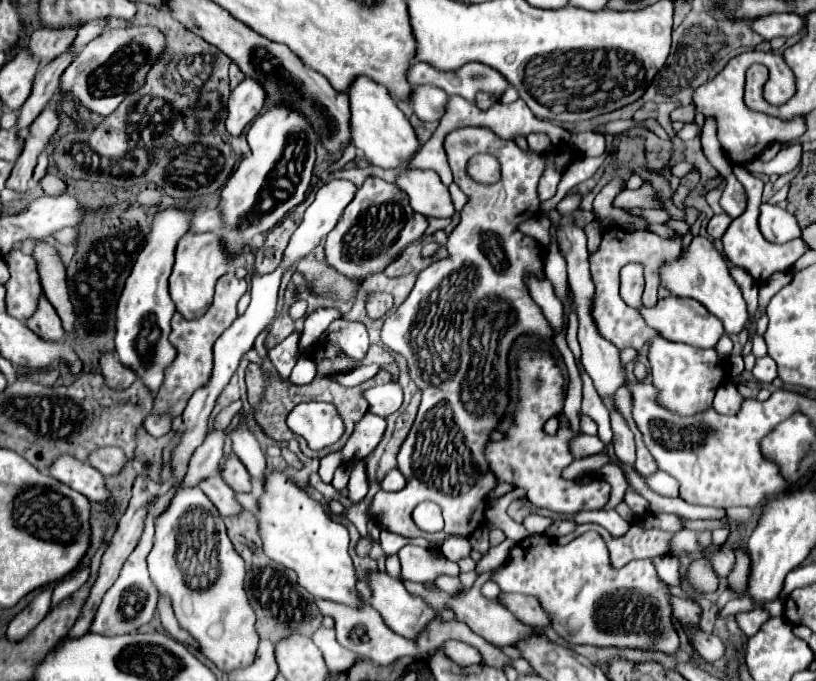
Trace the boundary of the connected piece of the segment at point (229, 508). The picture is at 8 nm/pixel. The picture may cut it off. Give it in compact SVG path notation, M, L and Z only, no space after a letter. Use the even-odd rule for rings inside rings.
M212 474L210 478L202 480L200 488L224 518L232 518L242 512L242 506L236 500L236 492L232 492L232 488L220 478L220 474Z

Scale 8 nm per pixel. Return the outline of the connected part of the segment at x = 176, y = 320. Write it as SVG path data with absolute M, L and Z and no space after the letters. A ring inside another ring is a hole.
M226 272L222 278L218 278L216 282L216 294L214 294L214 302L208 308L208 312L196 320L184 320L180 314L174 314L172 318L172 332L170 332L170 342L176 346L178 354L176 360L172 362L172 366L168 366L166 370L166 380L158 392L156 398L156 406L154 412L170 412L172 416L178 416L184 412L184 406L188 404L188 398L200 388L208 384L208 378L212 376L212 346L216 342L216 338L236 320L236 304L238 300L244 296L248 284L242 278L236 278L234 272Z

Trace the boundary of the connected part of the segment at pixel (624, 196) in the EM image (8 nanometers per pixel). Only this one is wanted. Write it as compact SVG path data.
M644 182L638 190L622 190L614 200L614 206L622 208L648 208L648 210L664 210L664 202L654 190L650 182Z

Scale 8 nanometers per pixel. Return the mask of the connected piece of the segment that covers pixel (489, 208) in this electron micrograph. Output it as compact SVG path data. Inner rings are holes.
M486 128L452 130L444 138L444 150L454 174L454 182L470 200L460 212L460 224L448 238L448 258L438 260L420 272L410 296L398 310L384 318L380 330L382 344L388 350L404 356L410 378L422 392L422 404L418 408L418 416L412 424L412 430L402 442L396 456L398 468L408 480L406 486L398 492L380 490L368 508L370 520L380 530L396 532L406 538L426 538L430 542L442 542L448 534L470 536L480 526L486 494L496 486L496 478L484 458L484 446L488 442L490 430L494 430L508 404L508 350L520 334L532 334L542 340L552 340L552 328L542 316L542 310L530 298L522 280L524 272L542 274L544 248L540 248L534 238L528 238L516 230L520 222L538 214L540 200L536 200L536 186L544 172L544 158L532 150L522 152L516 142L500 140L496 134L492 134L492 130ZM478 152L488 152L500 160L504 168L504 180L490 186L468 180L466 162ZM426 500L442 508L442 516L446 522L442 532L428 534L414 524L412 510Z

